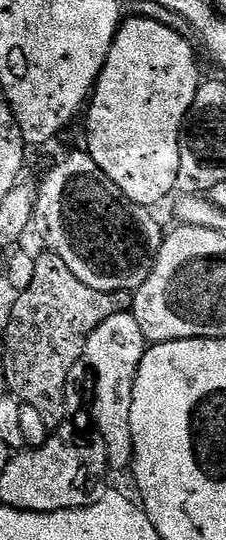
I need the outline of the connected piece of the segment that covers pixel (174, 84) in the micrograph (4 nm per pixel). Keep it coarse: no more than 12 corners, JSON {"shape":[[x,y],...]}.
{"shape":[[130,16],[87,104],[87,151],[131,198],[177,188],[203,82],[178,29]]}

